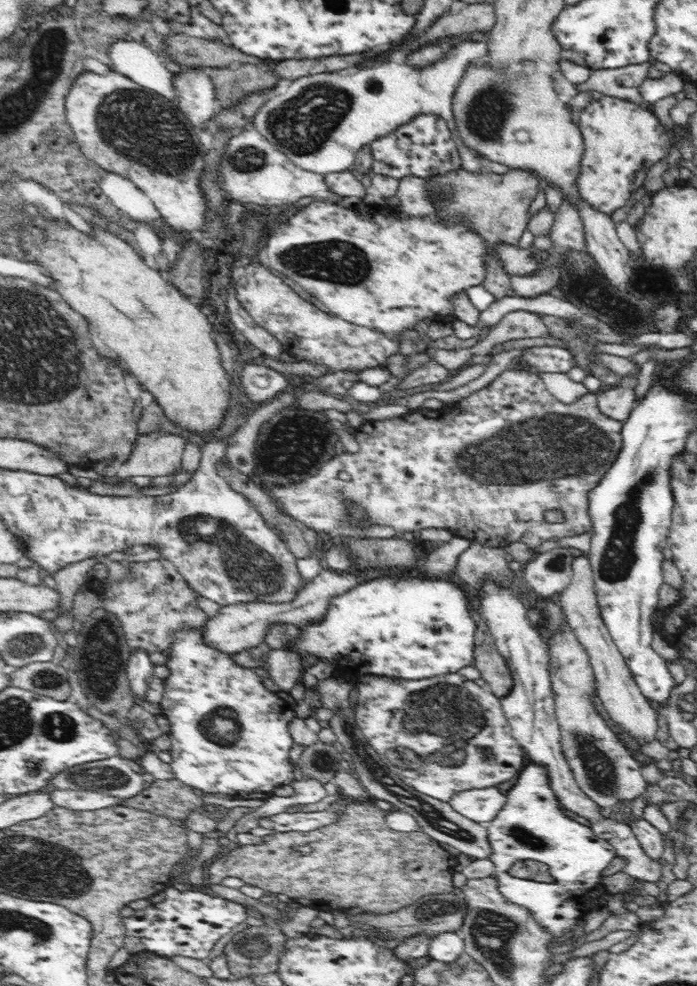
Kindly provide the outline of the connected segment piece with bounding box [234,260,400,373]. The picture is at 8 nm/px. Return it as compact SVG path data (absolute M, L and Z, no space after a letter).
M258 260L239 272L234 284L237 301L254 322L265 328L290 356L325 366L330 373L338 370L383 370L392 354L399 354L400 342L382 331L352 324L332 313L322 312L302 299L282 279Z

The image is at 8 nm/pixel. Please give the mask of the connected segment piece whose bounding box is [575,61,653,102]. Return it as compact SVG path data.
M647 61L643 64L630 64L623 68L594 70L585 82L575 87L578 93L596 90L609 97L638 102L640 101L638 88L648 78L647 74L652 67Z

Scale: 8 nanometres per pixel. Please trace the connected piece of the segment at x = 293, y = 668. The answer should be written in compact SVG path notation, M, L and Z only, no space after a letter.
M270 649L264 661L270 678L280 687L280 691L286 693L290 692L304 670L307 670L302 657L294 651Z

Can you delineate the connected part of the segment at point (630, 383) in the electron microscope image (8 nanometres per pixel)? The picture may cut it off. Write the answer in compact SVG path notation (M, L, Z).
M639 374L626 375L612 388L606 387L602 394L597 396L598 409L613 420L626 421L637 402L636 384Z

